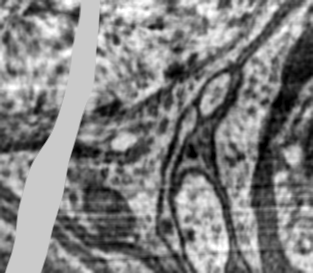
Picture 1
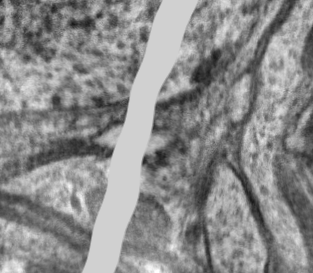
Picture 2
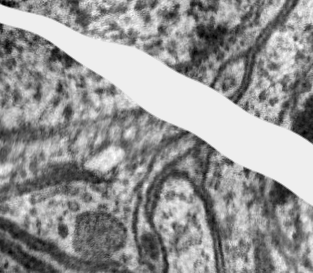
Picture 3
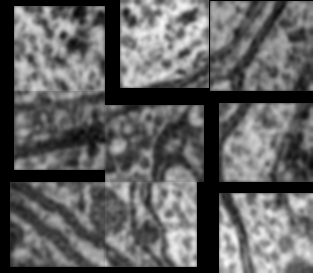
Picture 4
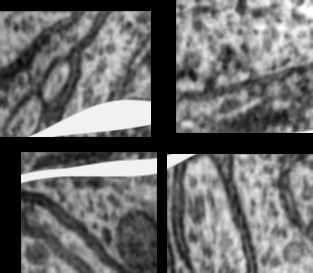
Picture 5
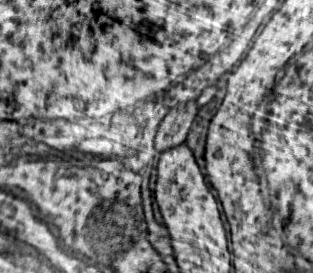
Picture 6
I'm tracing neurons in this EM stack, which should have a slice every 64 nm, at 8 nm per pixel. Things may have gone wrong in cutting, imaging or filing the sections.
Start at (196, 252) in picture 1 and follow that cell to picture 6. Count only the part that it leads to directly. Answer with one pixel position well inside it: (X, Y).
(190, 210)

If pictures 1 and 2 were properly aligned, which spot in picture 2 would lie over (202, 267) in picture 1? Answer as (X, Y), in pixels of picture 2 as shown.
(233, 271)

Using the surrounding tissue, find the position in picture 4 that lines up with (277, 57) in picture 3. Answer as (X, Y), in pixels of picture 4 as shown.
(273, 71)

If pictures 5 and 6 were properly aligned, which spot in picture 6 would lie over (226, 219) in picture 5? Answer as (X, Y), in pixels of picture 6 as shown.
(203, 191)

